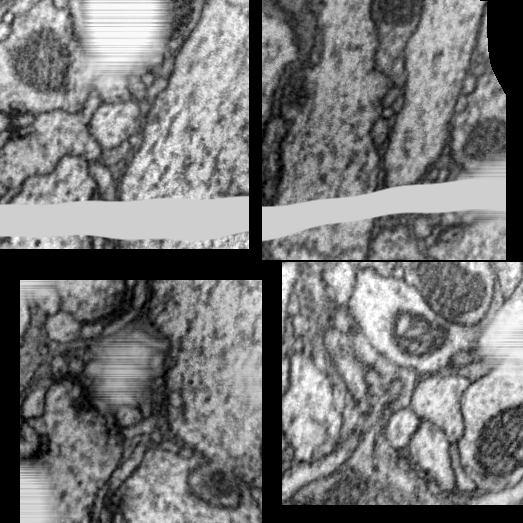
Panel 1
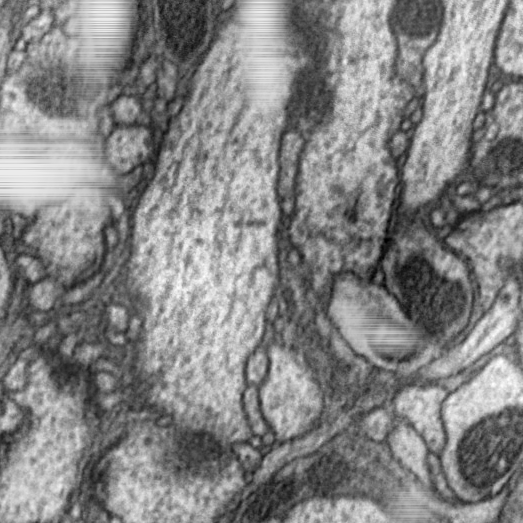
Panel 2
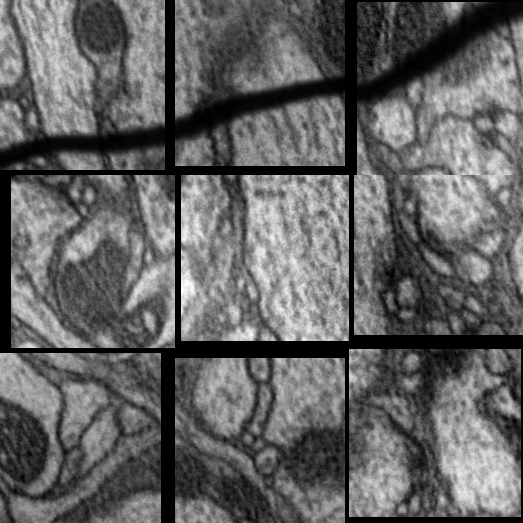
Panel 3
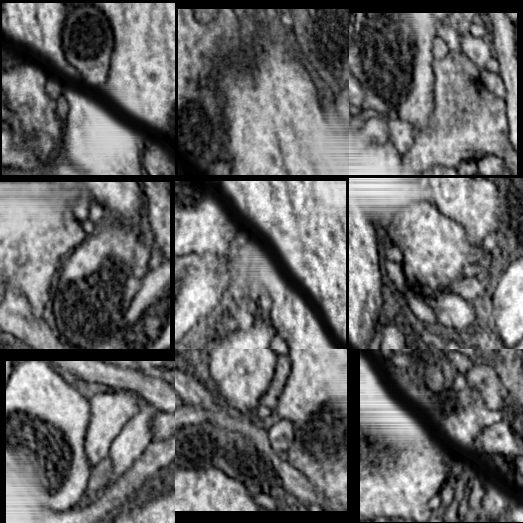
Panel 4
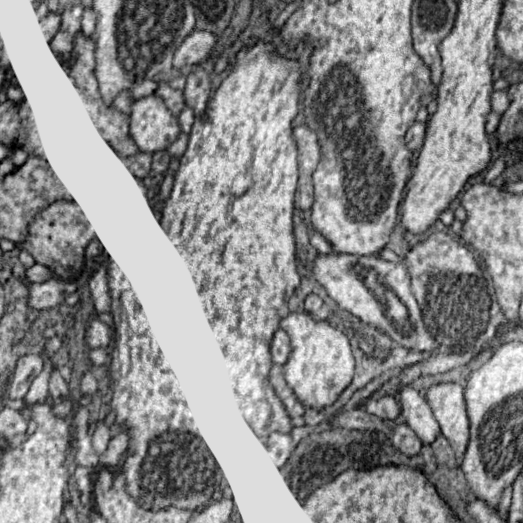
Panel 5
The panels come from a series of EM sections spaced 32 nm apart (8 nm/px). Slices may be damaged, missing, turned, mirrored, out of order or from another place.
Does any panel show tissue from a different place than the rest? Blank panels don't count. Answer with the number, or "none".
none

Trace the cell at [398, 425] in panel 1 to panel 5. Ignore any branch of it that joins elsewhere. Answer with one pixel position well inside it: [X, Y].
[388, 408]

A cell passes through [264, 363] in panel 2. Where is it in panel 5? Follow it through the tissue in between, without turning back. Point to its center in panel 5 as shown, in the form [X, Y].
[280, 342]

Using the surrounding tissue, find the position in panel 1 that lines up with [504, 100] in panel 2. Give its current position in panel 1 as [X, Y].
[486, 84]

